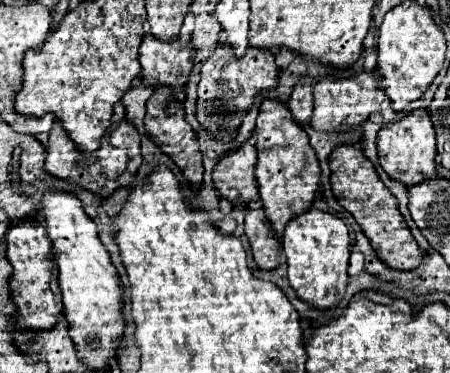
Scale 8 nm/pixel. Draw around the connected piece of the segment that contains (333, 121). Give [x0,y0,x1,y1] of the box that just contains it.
[311,70,385,132]

